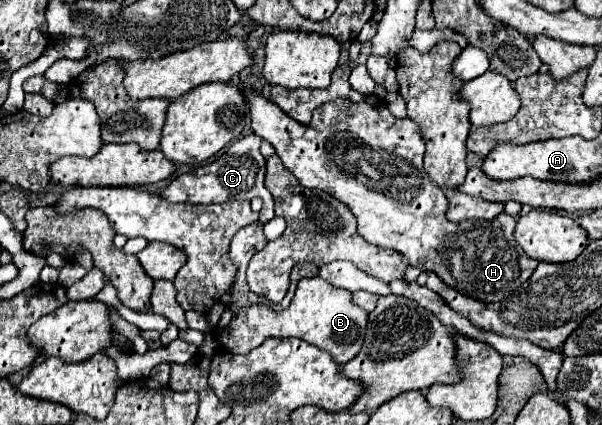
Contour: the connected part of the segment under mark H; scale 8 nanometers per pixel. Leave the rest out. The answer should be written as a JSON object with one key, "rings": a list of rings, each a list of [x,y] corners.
{"rings":[[[243,89],[243,93],[247,97],[247,105],[251,111],[253,133],[275,147],[285,168],[297,177],[297,181],[303,187],[321,189],[331,197],[335,197],[337,201],[341,201],[355,215],[357,231],[365,241],[385,249],[395,249],[397,253],[407,257],[413,267],[419,267],[423,271],[433,271],[451,289],[457,289],[459,293],[469,295],[483,303],[499,303],[505,297],[509,297],[517,287],[521,287],[531,277],[531,273],[539,265],[539,261],[529,259],[513,239],[517,219],[507,213],[501,213],[491,221],[487,219],[469,219],[459,223],[447,221],[445,217],[447,197],[439,189],[439,185],[433,185],[433,181],[429,181],[429,175],[423,169],[425,141],[421,137],[421,131],[417,129],[417,123],[411,119],[395,119],[389,113],[383,99],[367,97],[359,105],[345,103],[339,99],[329,101],[325,103],[325,109],[323,107],[315,109],[313,121],[307,127],[293,121],[275,103],[267,101],[259,93],[249,89]]]}

